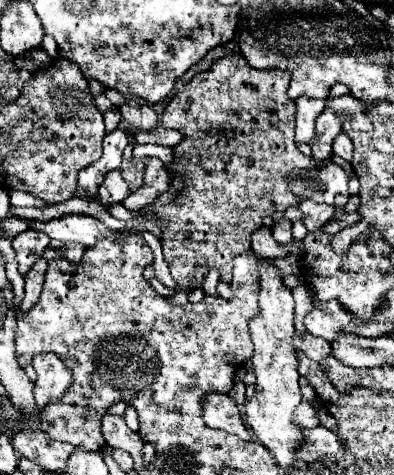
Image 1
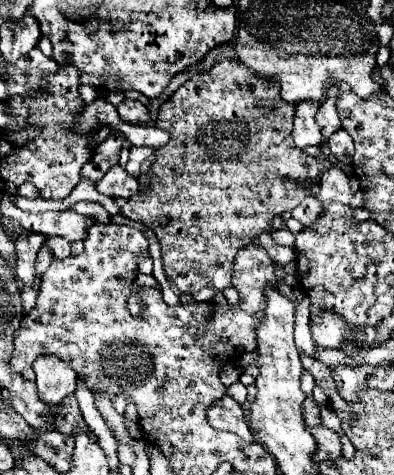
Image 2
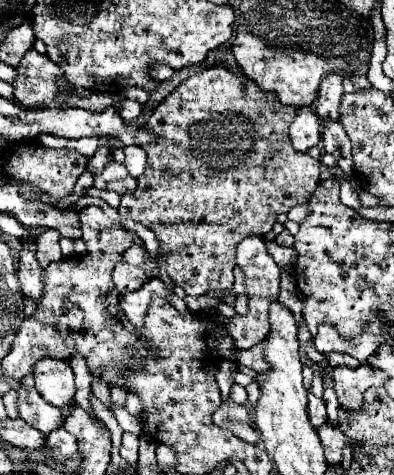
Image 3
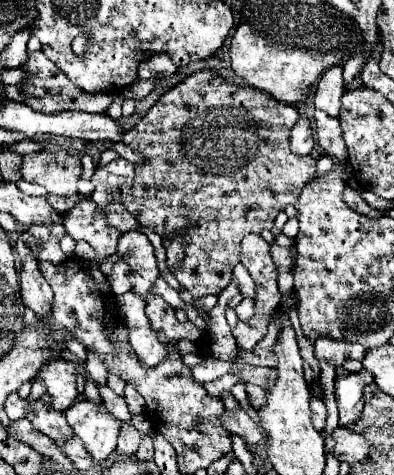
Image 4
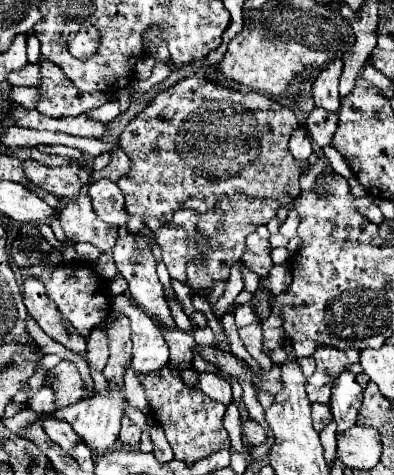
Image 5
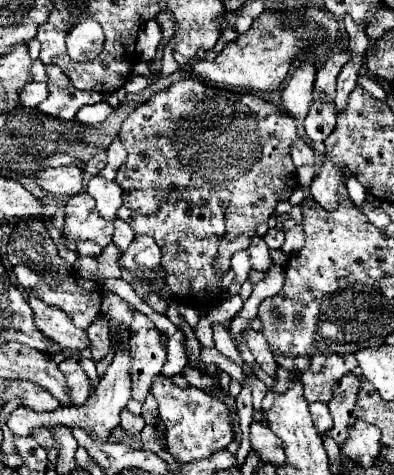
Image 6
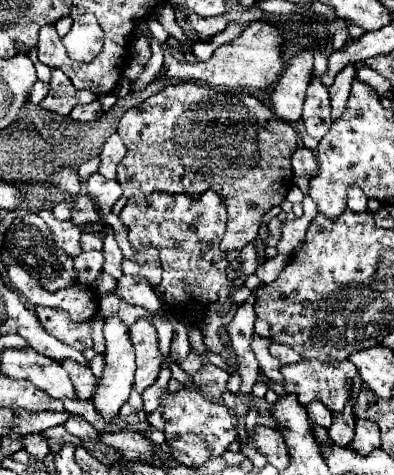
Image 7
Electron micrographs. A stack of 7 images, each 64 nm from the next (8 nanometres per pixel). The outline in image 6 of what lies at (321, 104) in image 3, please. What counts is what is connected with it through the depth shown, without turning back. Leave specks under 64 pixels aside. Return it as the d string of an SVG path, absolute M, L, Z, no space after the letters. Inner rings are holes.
M338 52L334 54L316 74L316 82L314 82L314 98L316 100L324 100L322 96L326 96L326 100L330 104L334 104L334 96L336 96L336 76L342 70L342 66L348 60L348 52Z

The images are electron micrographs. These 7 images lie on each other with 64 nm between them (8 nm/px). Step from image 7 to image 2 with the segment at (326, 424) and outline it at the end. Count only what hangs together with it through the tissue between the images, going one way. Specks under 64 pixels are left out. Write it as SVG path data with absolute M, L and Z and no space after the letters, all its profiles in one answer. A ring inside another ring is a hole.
M306 398L302 404L302 416L306 426L318 426L320 424L320 408L314 402L314 398Z

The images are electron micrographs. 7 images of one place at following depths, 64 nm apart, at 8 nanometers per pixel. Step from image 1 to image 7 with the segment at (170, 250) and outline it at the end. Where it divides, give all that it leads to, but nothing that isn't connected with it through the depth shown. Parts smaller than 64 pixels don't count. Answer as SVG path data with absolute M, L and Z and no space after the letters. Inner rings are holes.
M194 82L166 86L140 106L124 112L118 124L118 134L128 148L128 154L118 164L118 182L124 196L132 198L136 204L148 206L148 196L154 192L200 196L206 190L220 190L228 210L226 240L222 240L220 246L224 254L242 250L250 244L258 234L264 214L278 206L292 188L290 156L298 146L298 134L292 124L280 120L268 106L250 94L218 92Z

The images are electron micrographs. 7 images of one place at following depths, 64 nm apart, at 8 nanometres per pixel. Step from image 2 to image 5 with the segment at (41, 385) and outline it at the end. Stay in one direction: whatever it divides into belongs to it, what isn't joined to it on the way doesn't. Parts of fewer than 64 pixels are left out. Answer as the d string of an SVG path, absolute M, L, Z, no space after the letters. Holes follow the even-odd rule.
M62 360L56 368L52 368L52 376L54 378L50 382L50 388L54 390L56 408L66 408L86 396L86 388L82 384L82 378L72 362Z

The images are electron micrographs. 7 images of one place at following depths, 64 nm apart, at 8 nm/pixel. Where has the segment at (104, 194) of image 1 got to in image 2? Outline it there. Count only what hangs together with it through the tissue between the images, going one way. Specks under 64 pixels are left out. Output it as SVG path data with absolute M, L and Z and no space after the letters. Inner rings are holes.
M116 166L106 172L100 184L96 184L96 190L110 198L130 198L138 192L138 180L130 176L122 166Z

